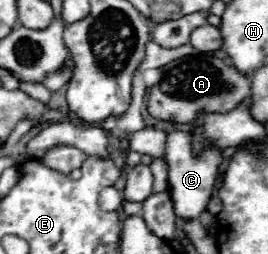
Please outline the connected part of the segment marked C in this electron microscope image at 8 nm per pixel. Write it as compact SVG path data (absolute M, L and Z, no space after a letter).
M170 131L166 137L166 153L162 157L168 167L168 185L170 197L174 201L174 213L184 219L196 219L202 211L206 211L206 203L212 195L212 187L218 175L218 165L222 163L222 153L210 149L198 157L192 155L192 139L184 131Z

